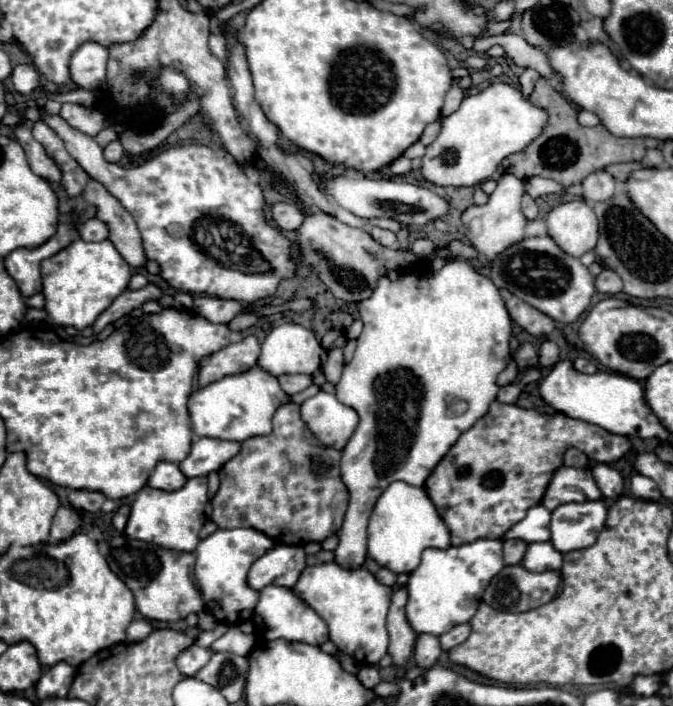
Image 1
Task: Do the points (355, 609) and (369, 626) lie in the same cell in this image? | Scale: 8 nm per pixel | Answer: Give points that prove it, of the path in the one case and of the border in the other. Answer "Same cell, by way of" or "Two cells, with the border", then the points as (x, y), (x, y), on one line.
Same cell, by way of (360, 620)

